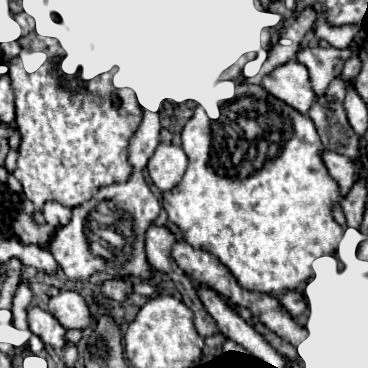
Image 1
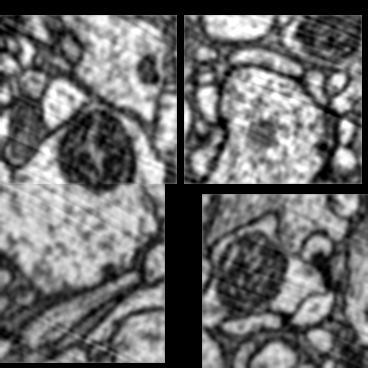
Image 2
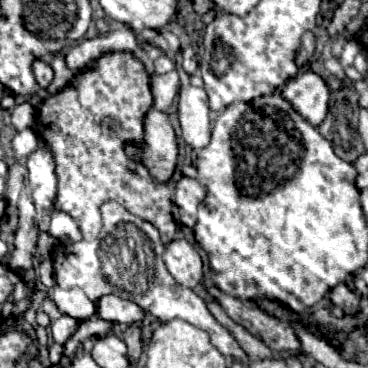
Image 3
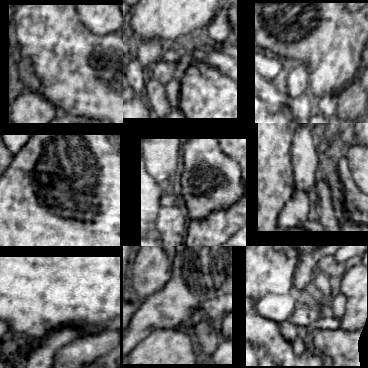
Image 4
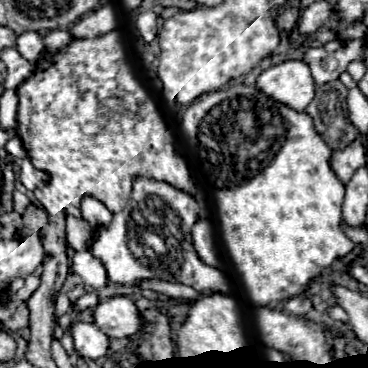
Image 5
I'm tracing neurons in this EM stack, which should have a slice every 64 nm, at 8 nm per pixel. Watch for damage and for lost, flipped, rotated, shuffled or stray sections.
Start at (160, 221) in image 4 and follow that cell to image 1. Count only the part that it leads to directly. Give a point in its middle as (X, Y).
(168, 163)

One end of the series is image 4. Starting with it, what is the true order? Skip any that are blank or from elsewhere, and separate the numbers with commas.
4, 3, 2, 5, 1

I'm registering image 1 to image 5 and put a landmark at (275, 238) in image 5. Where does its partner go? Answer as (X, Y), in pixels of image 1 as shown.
(276, 229)

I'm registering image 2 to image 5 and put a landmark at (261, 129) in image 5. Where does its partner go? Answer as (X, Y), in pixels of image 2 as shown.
(78, 149)

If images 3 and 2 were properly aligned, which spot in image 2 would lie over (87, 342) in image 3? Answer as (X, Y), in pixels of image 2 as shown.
(294, 352)

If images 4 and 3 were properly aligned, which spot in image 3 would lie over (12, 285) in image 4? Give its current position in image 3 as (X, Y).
(322, 251)

